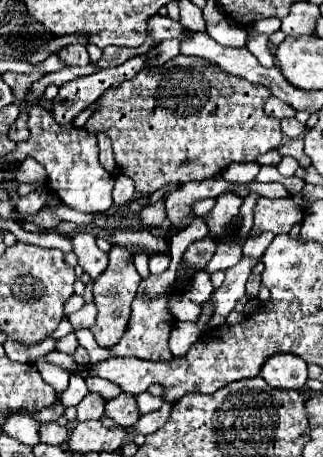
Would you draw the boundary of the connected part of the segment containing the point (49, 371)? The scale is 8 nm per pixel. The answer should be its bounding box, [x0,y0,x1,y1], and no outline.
[35,357,71,401]

